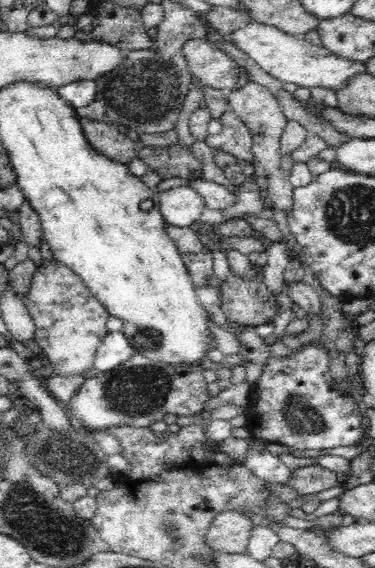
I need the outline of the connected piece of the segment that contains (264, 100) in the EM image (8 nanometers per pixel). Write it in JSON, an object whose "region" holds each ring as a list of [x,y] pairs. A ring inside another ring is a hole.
{"region":[[[248,81],[246,86],[233,90],[228,95],[228,110],[234,112],[244,125],[250,130],[253,137],[252,155],[256,157],[256,163],[264,168],[268,180],[267,192],[275,202],[275,208],[280,208],[286,216],[290,216],[293,210],[294,188],[290,185],[289,178],[284,176],[281,165],[280,140],[282,132],[289,122],[283,114],[283,108],[277,100],[276,95],[272,94],[268,87],[254,81]]]}

